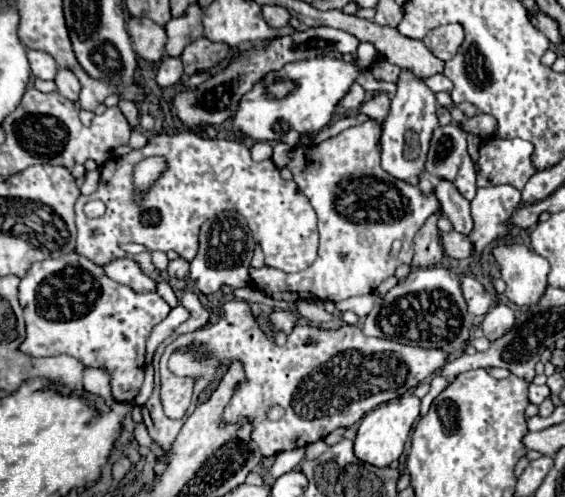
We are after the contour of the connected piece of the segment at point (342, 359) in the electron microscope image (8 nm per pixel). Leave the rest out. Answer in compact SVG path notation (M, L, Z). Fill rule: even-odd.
M230 300L222 306L222 316L216 324L208 324L192 334L180 336L176 342L170 344L170 354L176 350L188 350L190 346L196 346L198 352L206 352L208 358L216 358L218 364L230 366L232 362L242 362L244 366L244 382L240 382L234 388L234 394L224 408L220 426L228 424L244 424L248 422L252 426L250 438L258 444L262 456L274 456L284 450L304 448L316 440L322 440L336 428L350 428L352 424L360 422L360 418L374 410L376 406L400 398L410 388L418 386L422 380L428 380L438 368L442 368L448 360L448 354L444 350L436 348L418 348L418 346L406 346L384 338L370 338L364 336L358 326L342 324L336 330L328 330L316 324L296 324L292 332L286 338L286 344L278 346L276 342L270 342L264 332L260 330L258 322L254 320L248 302L242 300ZM272 404L284 406L286 414L284 418L272 422L268 420L266 412Z

